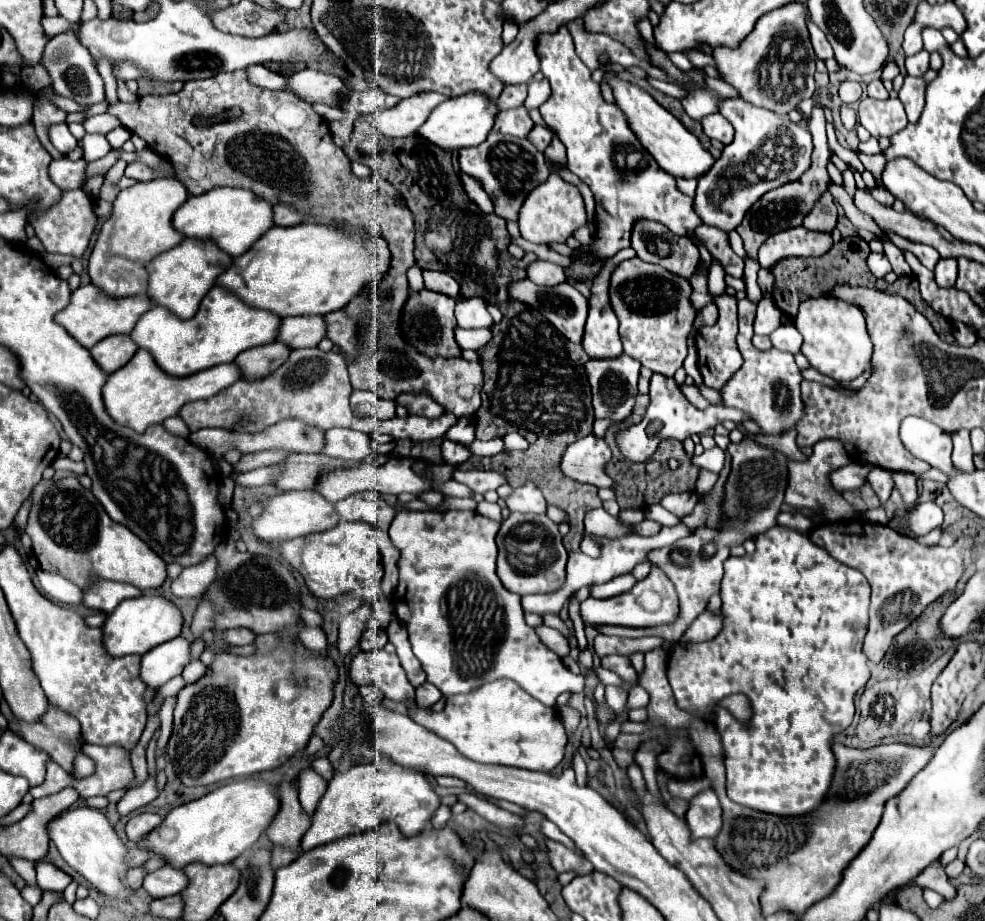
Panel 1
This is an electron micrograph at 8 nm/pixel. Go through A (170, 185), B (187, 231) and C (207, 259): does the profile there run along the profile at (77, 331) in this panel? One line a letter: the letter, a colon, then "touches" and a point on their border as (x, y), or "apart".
A: touches (114, 298)
B: apart
C: touches (149, 299)

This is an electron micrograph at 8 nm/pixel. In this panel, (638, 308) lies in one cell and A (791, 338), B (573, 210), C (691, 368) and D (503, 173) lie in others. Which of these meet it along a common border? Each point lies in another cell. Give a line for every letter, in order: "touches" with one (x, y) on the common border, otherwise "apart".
A: apart
B: apart
C: touches (686, 347)
D: apart

